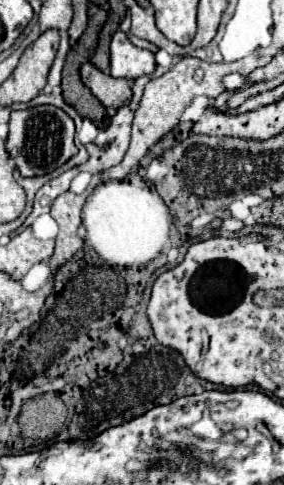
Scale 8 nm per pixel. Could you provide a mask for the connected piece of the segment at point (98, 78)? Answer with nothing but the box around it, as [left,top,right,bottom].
[81,61,131,109]

